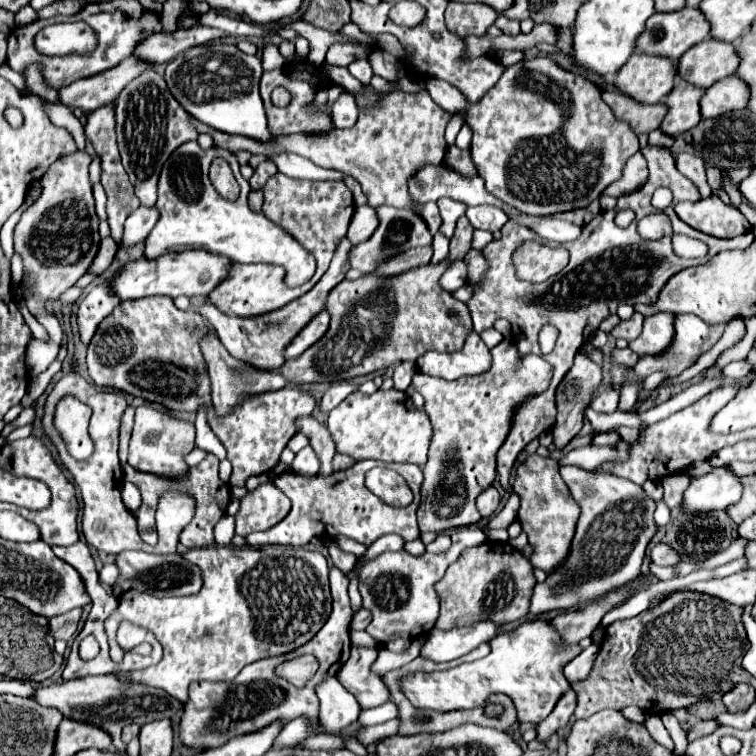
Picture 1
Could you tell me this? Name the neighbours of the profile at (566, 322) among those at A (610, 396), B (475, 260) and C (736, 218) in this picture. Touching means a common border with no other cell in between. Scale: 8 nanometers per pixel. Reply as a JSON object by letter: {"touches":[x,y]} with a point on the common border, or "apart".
{"A":"apart","B":{"touches":[486,270]},"C":{"touches":[705,232]}}

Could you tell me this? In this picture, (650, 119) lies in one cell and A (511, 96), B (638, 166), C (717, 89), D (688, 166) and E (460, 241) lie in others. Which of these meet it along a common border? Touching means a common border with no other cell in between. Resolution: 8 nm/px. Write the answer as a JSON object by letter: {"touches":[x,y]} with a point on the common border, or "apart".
{"A":{"touches":[616,116]},"B":"apart","C":"apart","D":"apart","E":"apart"}

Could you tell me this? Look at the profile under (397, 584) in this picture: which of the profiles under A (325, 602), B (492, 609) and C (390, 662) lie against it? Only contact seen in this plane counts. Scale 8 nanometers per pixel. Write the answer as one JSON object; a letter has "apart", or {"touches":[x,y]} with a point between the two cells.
{"A":"apart","B":{"touches":[443,577]},"C":{"touches":[418,637]}}

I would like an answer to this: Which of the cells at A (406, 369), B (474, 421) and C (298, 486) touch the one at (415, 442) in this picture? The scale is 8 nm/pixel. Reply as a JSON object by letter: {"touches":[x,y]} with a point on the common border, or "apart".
{"A":{"touches":[399,389]},"B":{"touches":[431,437]},"C":{"touches":[375,460]}}

